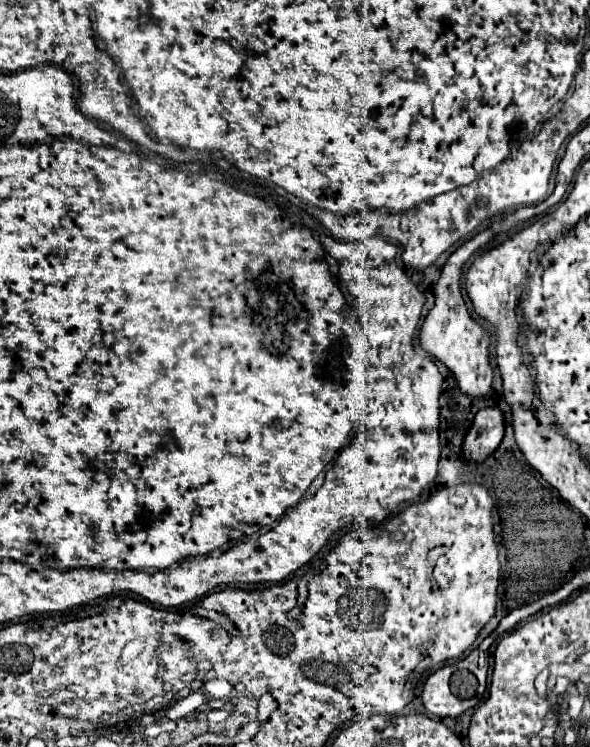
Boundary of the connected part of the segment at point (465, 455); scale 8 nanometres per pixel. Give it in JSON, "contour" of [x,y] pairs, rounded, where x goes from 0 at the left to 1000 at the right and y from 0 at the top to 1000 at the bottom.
{"contour":[[[824,545],[824,548],[810,550],[810,556],[803,558],[803,566],[786,585],[780,612],[786,617],[814,620],[841,604],[851,585],[854,585],[851,550],[841,548],[841,545],[837,548]]]}

